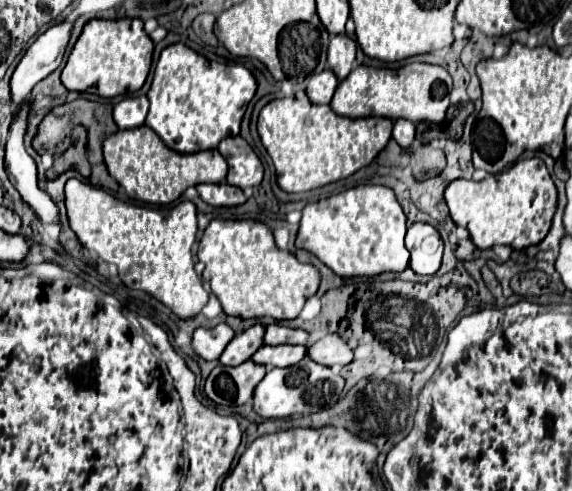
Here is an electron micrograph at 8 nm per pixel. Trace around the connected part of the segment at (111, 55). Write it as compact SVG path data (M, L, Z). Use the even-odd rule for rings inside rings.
M93 19L83 27L67 65L61 73L61 81L69 91L87 91L101 97L115 97L123 93L135 93L143 87L153 57L153 41L143 29L141 19Z

